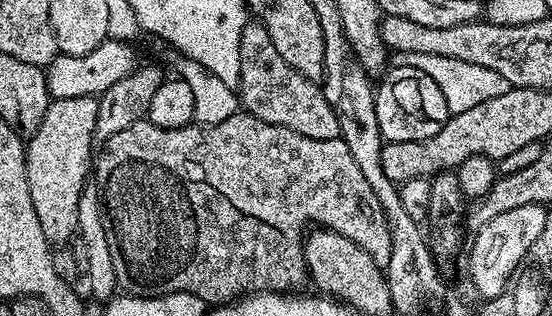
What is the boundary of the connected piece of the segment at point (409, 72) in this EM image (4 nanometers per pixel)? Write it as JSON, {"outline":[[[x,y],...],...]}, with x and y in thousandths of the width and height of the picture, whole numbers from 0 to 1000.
{"outline":[[[721,199],[721,209],[710,218],[690,247],[692,272],[687,266],[678,297],[681,377],[688,389],[694,437],[701,449],[766,446],[790,427],[797,402],[804,402],[808,373],[817,367],[797,275],[790,275],[790,263],[783,263],[783,247],[768,237],[768,225],[754,225],[754,212]]]}

